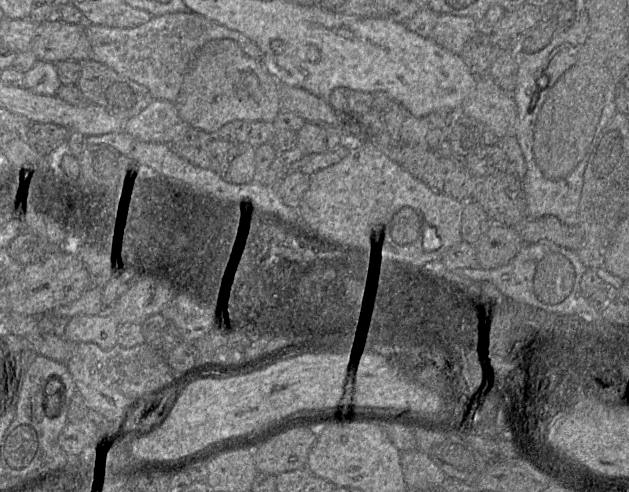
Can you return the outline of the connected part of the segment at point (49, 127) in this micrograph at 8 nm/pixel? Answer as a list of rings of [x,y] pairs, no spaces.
[[[32,123],[23,134],[28,144],[41,155],[48,155],[65,143],[71,131],[52,123]]]

